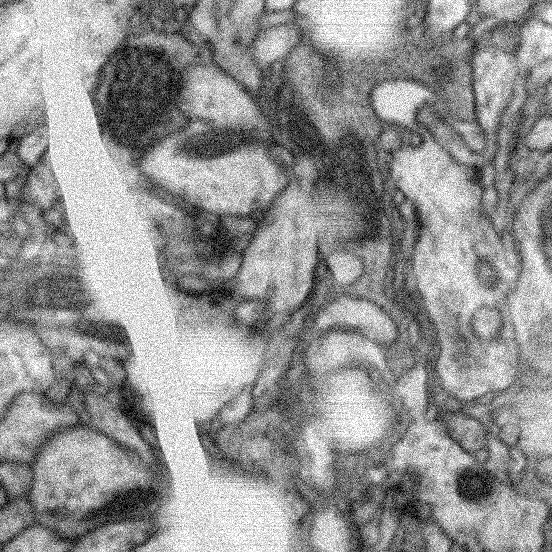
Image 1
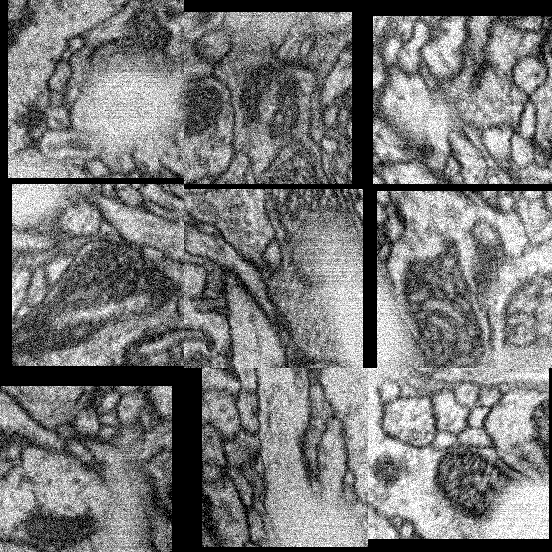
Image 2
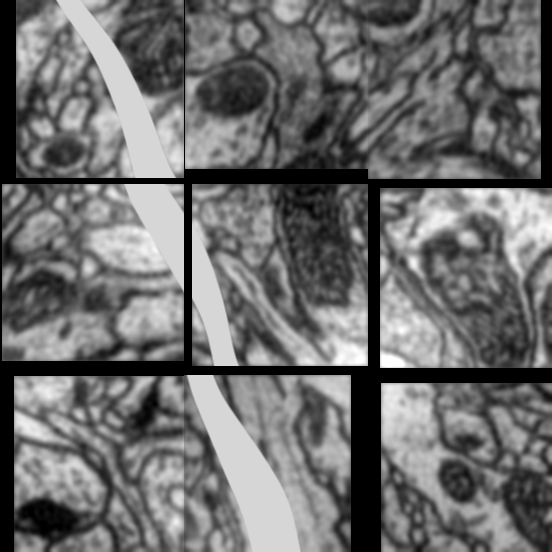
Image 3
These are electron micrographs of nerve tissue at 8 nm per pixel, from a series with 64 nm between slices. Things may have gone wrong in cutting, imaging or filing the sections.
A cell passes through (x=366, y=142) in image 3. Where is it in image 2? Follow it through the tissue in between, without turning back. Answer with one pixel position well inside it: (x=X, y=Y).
(x=331, y=117)

